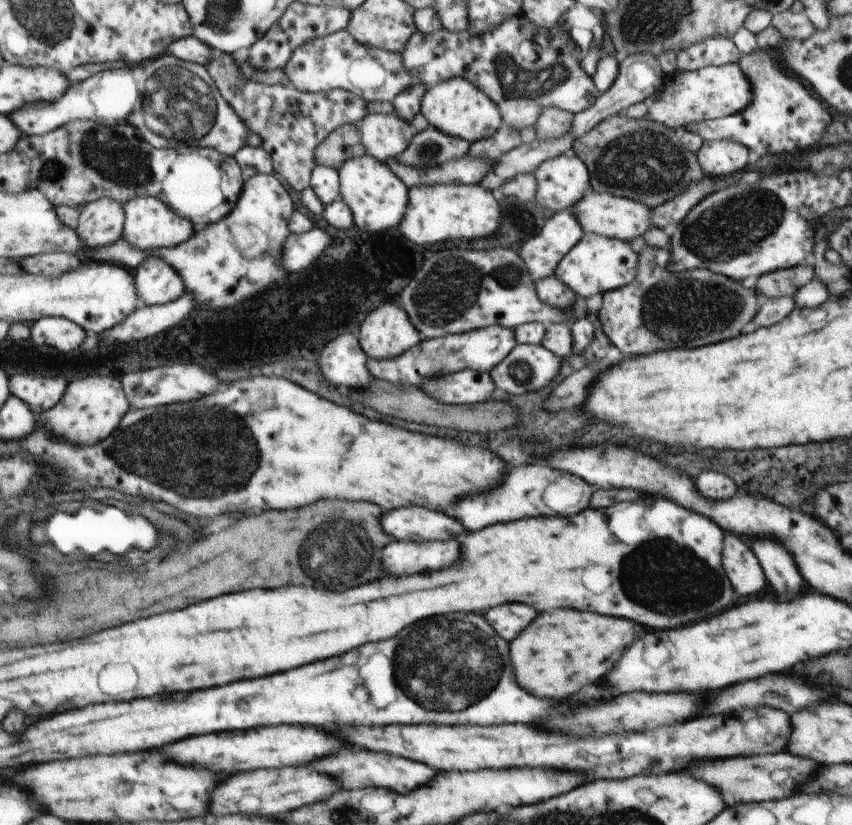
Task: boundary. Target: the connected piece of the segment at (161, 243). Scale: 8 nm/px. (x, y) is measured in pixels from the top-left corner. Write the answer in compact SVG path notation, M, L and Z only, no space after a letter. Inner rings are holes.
M136 197L124 206L126 209L126 223L123 226L123 236L128 242L144 250L156 250L162 247L176 247L186 242L195 234L196 225L185 217L180 217L161 198Z

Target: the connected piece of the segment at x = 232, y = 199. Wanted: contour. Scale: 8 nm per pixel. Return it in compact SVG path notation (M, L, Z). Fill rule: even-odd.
M218 154L216 156L218 170L222 170L222 178L220 178L220 192L222 198L226 200L224 208L232 210L238 202L240 193L243 189L244 180L242 169L234 156Z

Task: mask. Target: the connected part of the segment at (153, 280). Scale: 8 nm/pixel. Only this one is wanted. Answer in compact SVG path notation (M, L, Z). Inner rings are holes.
M148 257L133 273L140 298L146 306L171 303L185 293L182 276L162 258Z

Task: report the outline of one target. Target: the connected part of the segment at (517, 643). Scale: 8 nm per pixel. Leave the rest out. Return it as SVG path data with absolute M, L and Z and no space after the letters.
M580 610L538 614L534 628L530 624L524 632L520 632L520 636L516 636L516 640L510 642L510 660L516 672L516 682L540 698L564 700L586 684L604 678L612 664L620 660L626 646L642 634L642 626L624 618L598 616Z

